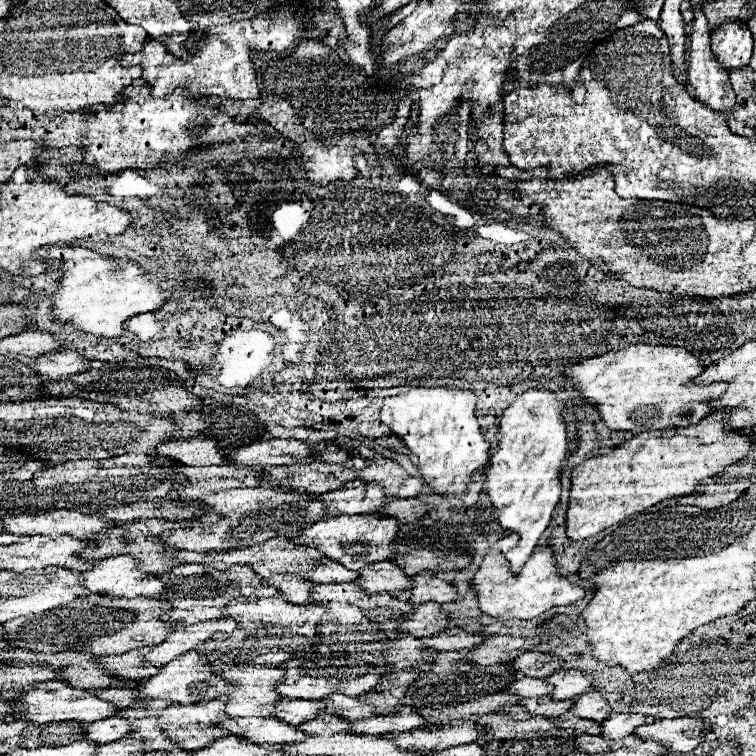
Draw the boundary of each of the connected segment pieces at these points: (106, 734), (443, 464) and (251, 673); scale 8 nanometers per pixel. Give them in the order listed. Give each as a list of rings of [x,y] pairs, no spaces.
[[[111,716],[107,720],[95,722],[95,724],[87,724],[83,728],[83,738],[95,744],[109,744],[115,742],[119,738],[125,738],[129,734],[129,722],[127,718],[121,716]]]
[[[447,386],[439,388],[409,388],[405,394],[391,396],[383,400],[381,420],[399,436],[409,452],[415,456],[415,464],[419,468],[421,478],[431,486],[433,494],[441,494],[447,498],[461,498],[473,486],[473,474],[483,470],[483,464],[489,460],[489,442],[483,438],[481,428],[475,418],[475,394],[465,390],[453,390]]]
[[[211,666],[211,672],[221,676],[229,690],[225,692],[225,714],[227,716],[271,716],[273,706],[281,700],[281,696],[275,692],[275,686],[283,680],[285,670],[281,668],[265,668],[265,666]]]

